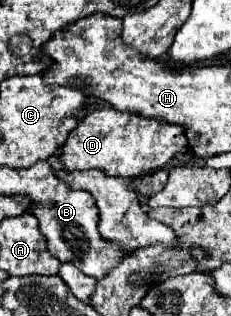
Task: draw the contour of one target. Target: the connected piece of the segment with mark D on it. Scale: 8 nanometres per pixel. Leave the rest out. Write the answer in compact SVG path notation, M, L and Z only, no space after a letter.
M104 108L88 114L70 132L66 144L62 146L60 164L66 172L98 168L108 176L134 178L164 168L182 150L186 150L186 138L180 126L168 126L166 122L148 122L148 118L140 118L136 114Z

